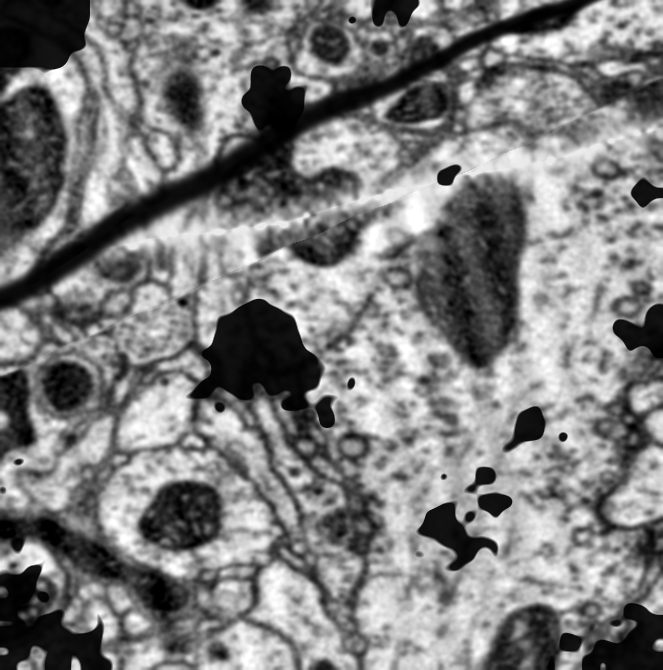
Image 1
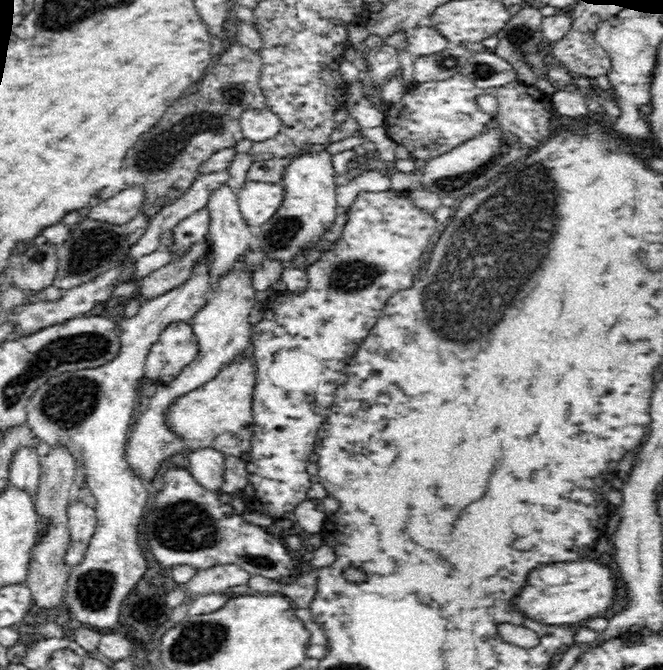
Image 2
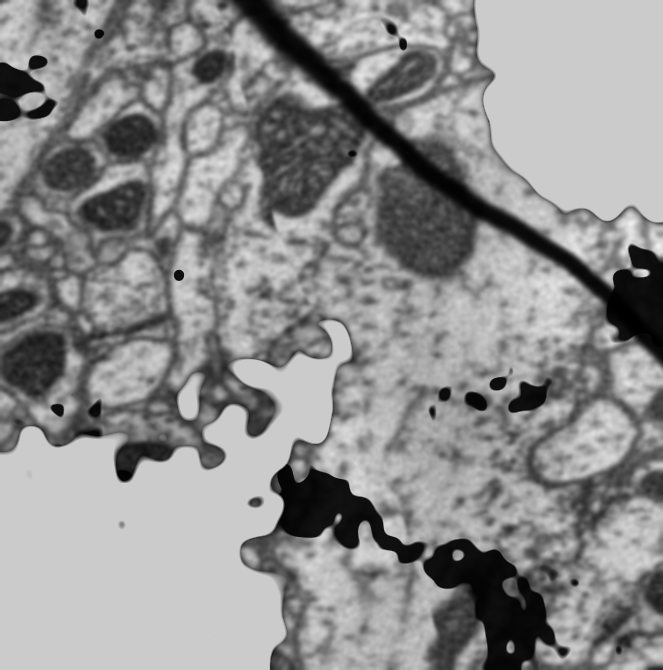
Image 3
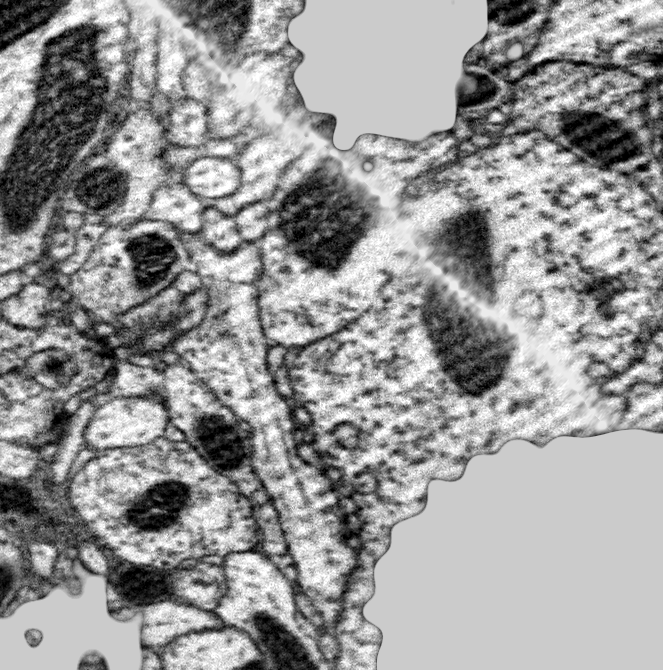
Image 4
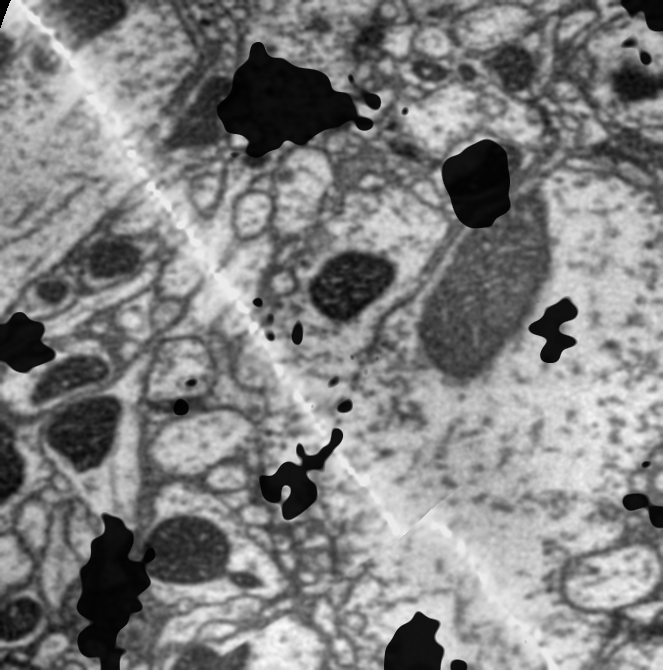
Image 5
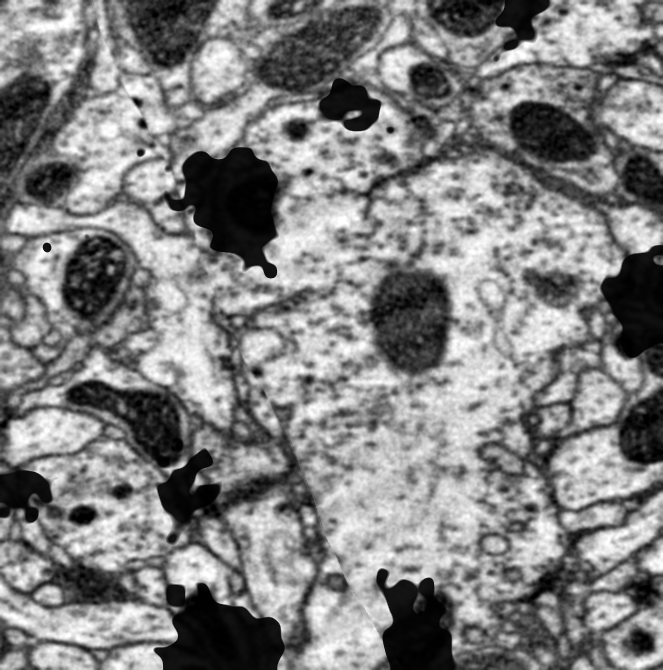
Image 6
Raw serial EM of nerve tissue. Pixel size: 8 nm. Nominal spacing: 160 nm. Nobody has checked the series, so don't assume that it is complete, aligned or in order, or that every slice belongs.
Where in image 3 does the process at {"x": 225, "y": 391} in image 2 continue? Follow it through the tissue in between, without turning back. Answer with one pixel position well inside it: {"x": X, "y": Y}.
{"x": 131, "y": 371}

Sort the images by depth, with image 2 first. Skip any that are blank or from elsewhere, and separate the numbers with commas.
2, 5, 3, 1, 4, 6

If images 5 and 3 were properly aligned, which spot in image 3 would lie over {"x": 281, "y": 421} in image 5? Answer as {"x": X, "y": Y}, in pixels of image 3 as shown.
{"x": 233, "y": 335}

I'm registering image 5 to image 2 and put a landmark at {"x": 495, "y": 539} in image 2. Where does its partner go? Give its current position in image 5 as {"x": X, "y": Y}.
{"x": 520, "y": 534}

